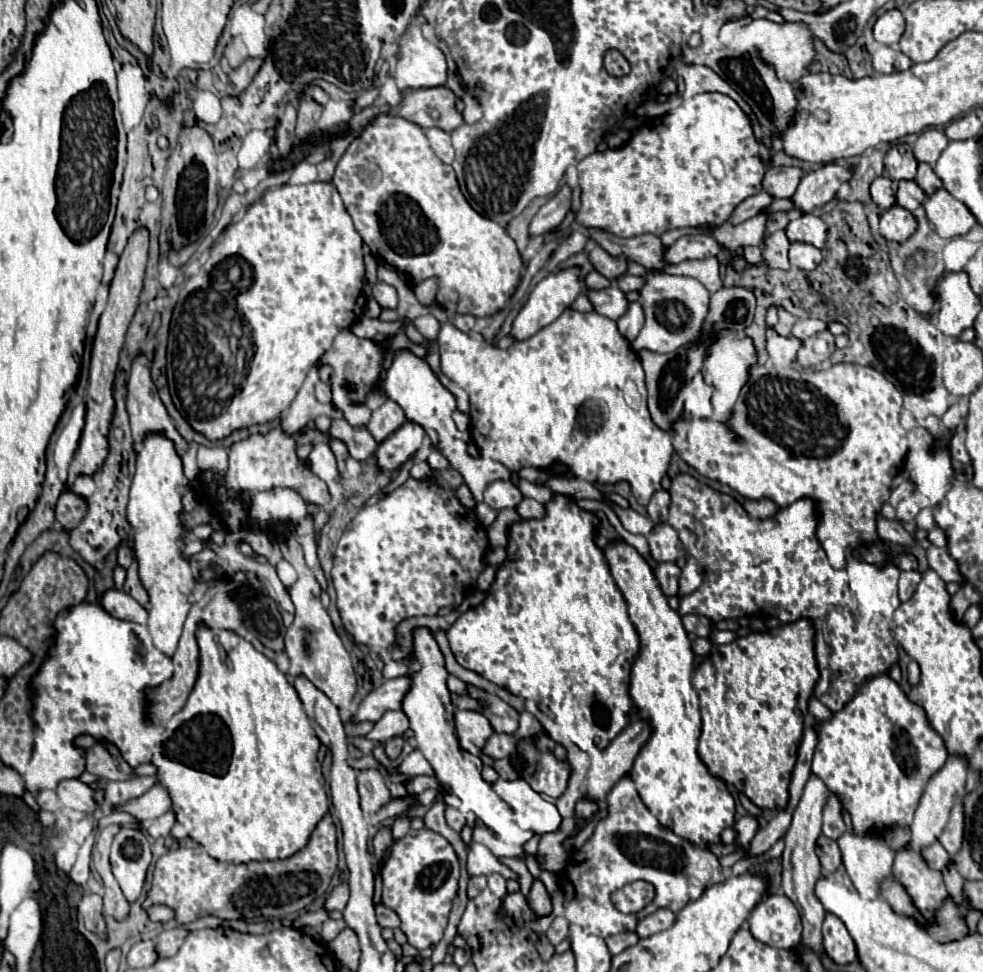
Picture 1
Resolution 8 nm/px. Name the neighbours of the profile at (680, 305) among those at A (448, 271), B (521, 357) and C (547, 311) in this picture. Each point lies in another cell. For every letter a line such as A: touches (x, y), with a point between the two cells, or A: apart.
A: apart
B: touches (633, 348)
C: apart

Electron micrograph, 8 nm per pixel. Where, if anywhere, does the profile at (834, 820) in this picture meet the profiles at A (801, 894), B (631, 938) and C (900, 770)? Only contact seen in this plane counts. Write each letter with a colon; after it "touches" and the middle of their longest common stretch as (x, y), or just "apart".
A: touches (822, 811)
B: apart
C: touches (840, 798)

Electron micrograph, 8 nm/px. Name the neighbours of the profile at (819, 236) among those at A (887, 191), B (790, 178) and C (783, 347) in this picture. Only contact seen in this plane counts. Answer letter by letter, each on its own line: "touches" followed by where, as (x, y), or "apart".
A: apart
B: apart
C: apart

